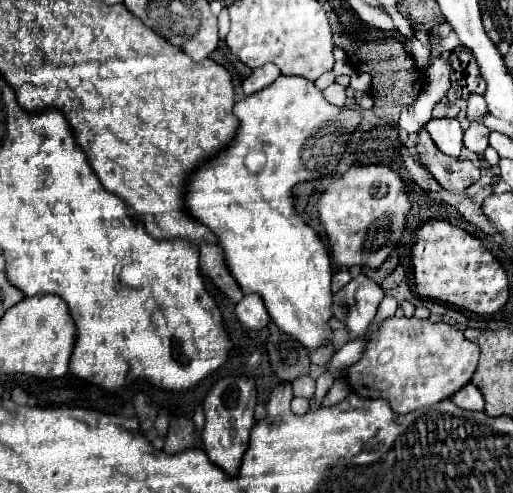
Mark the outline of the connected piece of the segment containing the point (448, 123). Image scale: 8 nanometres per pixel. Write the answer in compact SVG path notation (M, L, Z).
M457 118L431 119L425 126L435 145L449 157L459 157L463 147L463 129Z

